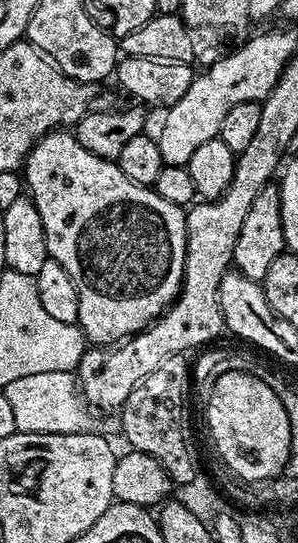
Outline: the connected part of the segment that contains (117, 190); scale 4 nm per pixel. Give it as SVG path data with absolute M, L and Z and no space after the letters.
M52 131L46 133L41 140L31 148L31 154L21 166L21 174L27 180L26 192L31 198L31 202L37 207L41 214L41 227L45 227L45 243L47 244L47 255L50 260L61 263L65 271L69 271L69 279L77 287L79 296L79 319L78 326L83 331L83 336L87 338L92 346L113 345L120 341L126 341L134 333L142 333L147 326L152 325L166 309L171 306L172 301L179 295L179 288L183 285L183 268L185 267L185 247L187 246L187 218L184 210L180 206L173 204L169 199L162 198L154 188L146 185L139 185L135 181L130 181L114 160L106 157L93 155L83 144L78 141L74 132Z

